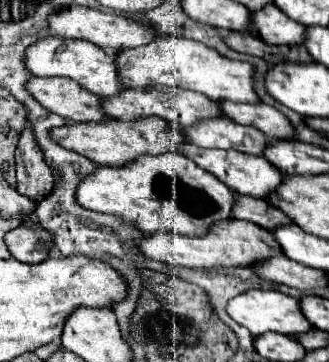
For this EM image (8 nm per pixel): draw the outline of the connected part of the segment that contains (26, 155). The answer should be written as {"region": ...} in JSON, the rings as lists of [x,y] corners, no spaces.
{"region":[[[26,122],[18,148],[16,148],[16,178],[18,178],[18,192],[40,200],[44,192],[48,192],[52,182],[52,170],[44,162],[44,152],[34,138],[32,124]]]}

